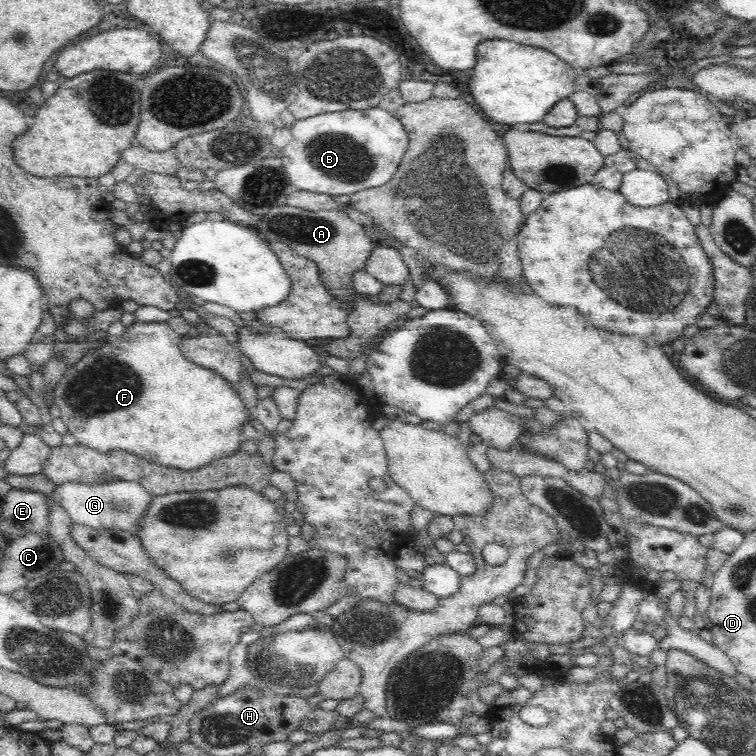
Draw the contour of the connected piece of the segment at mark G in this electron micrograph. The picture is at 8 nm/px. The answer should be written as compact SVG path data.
M116 480L108 484L84 485L80 482L66 482L58 485L51 492L60 506L70 515L72 522L93 529L120 529L128 531L139 539L141 520L147 513L153 501L150 494L140 483L133 481Z

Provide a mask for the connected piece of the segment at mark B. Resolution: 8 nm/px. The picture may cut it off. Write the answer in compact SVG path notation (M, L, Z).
M378 106L366 110L348 109L317 114L298 120L289 126L291 140L281 151L283 167L288 181L298 190L324 195L352 195L353 193L383 186L396 172L406 148L408 133L391 112Z

